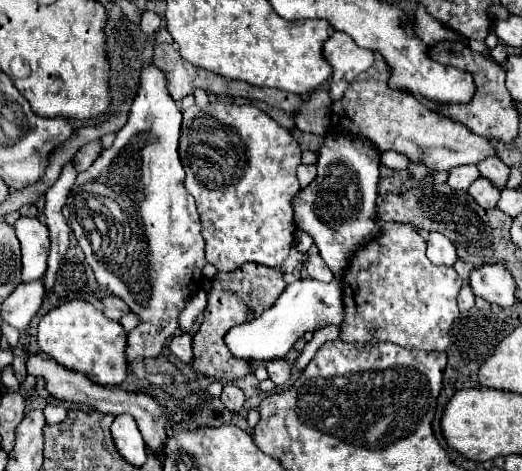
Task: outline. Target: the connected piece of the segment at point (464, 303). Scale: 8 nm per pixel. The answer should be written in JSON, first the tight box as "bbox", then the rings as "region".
{"bbox":[457,282,475,312],"region":[[[465,282],[465,284],[463,284],[463,288],[459,290],[457,302],[459,302],[459,310],[461,310],[461,312],[467,312],[469,308],[473,308],[473,306],[475,306],[475,296],[471,294],[471,288],[467,286],[467,282]]]}

